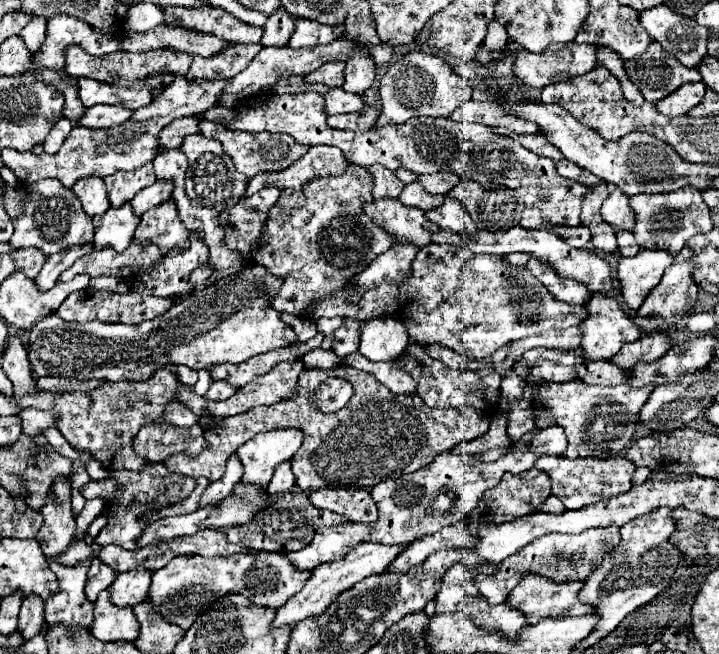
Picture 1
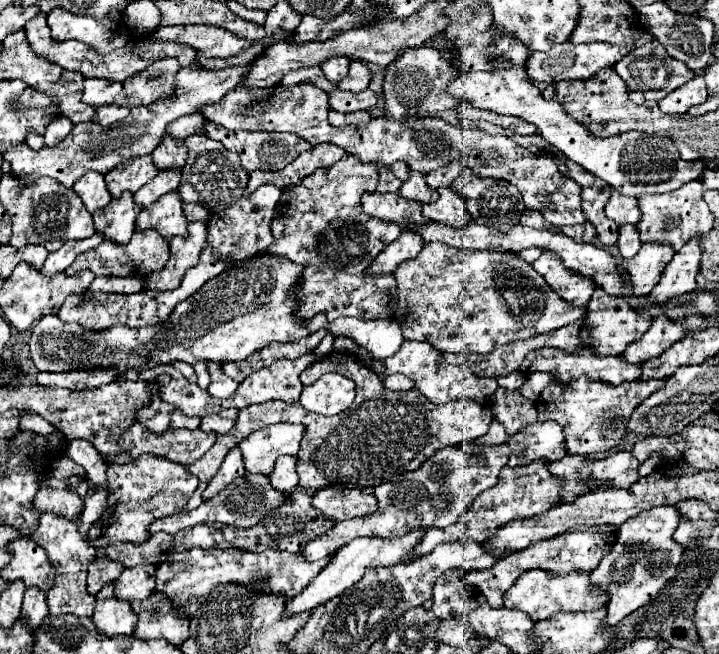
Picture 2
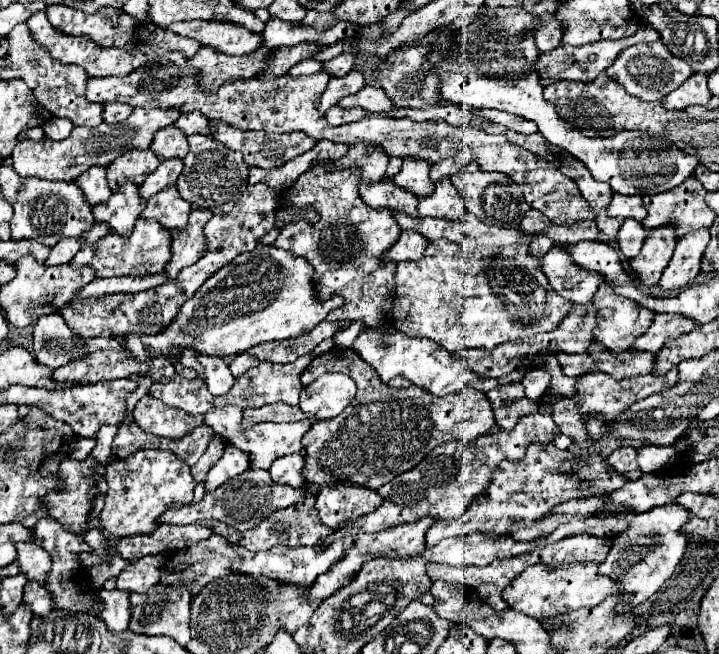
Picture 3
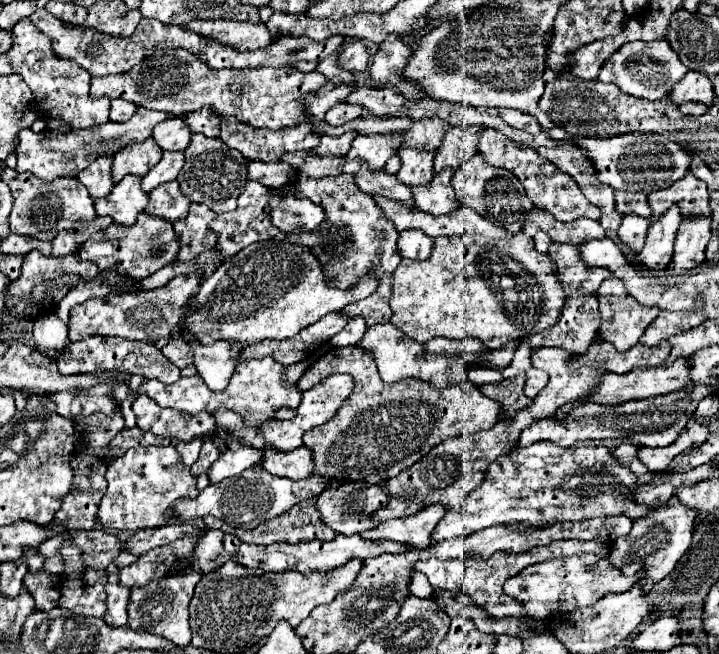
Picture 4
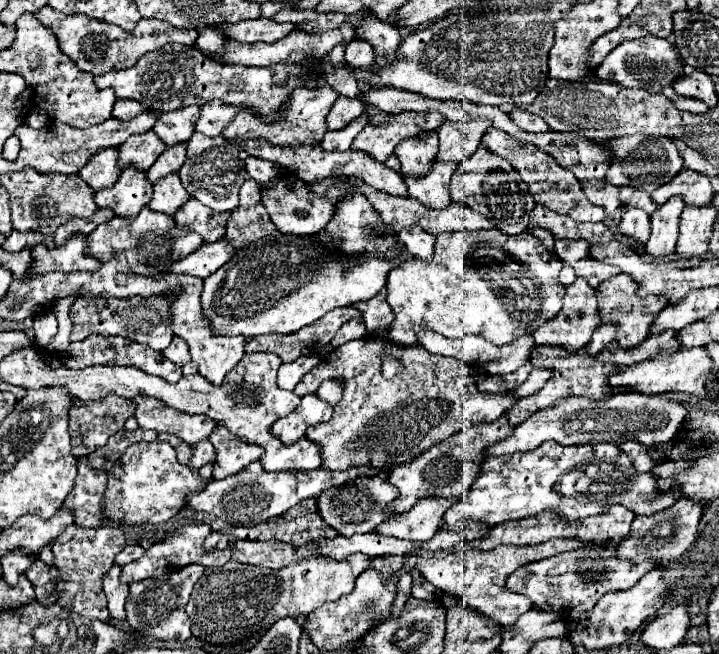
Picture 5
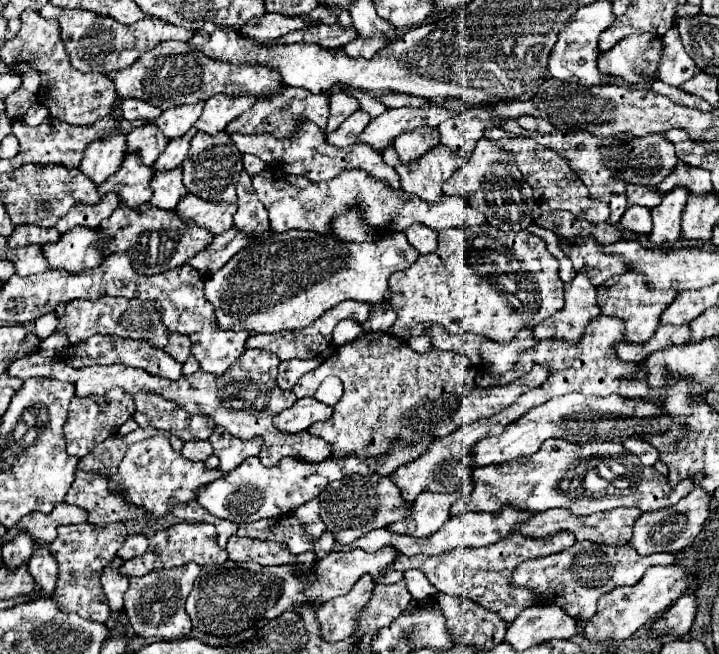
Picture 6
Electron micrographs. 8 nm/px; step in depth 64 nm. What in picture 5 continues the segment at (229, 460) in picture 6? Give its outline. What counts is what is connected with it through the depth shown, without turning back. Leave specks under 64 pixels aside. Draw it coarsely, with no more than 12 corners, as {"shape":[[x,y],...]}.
{"shape":[[220,424],[208,440],[218,452],[214,480],[260,460],[262,448]]}

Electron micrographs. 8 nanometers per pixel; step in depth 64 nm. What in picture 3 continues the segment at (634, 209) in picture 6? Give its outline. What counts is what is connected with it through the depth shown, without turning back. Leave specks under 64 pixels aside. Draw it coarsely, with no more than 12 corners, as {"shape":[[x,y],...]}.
{"shape":[[624,220],[616,236],[620,252],[634,258],[646,234],[640,222]]}

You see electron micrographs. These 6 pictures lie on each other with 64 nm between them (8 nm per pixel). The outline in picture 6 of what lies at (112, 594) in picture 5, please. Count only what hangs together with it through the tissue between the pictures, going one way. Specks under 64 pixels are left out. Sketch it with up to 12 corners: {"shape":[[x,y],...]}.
{"shape":[[116,558],[102,572],[102,588],[112,612],[122,612],[128,578]]}

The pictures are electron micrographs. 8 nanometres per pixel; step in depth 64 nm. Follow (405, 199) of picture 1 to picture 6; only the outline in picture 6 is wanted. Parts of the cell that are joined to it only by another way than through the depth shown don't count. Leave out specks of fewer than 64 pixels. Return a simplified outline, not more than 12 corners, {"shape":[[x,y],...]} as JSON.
{"shape":[[436,128],[396,138],[402,164],[412,164],[440,142]]}

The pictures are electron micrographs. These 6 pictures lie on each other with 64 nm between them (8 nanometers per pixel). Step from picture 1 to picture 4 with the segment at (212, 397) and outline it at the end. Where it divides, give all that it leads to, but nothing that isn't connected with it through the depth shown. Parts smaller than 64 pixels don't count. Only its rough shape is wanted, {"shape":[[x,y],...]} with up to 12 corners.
{"shape":[[192,342],[194,366],[212,392],[224,392],[242,348]]}

